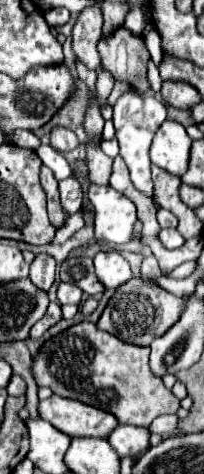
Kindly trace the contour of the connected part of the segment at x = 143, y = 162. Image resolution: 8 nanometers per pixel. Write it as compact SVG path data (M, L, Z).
M129 85L128 92L124 96L120 96L118 102L114 104L114 128L116 128L116 138L120 144L120 156L124 158L126 166L130 170L132 184L136 186L136 190L146 194L148 198L152 198L152 194L154 194L148 148L150 148L150 142L152 142L158 126L164 120L166 120L166 106L160 100L156 100L152 94L140 94L134 86Z

